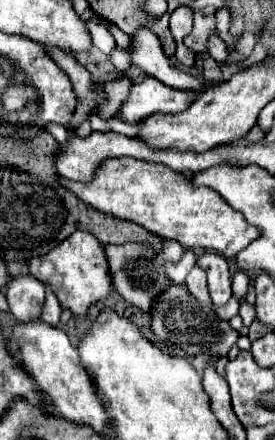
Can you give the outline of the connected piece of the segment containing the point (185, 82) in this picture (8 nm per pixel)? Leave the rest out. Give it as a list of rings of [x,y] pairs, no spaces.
[[[148,28],[136,32],[136,36],[130,40],[130,58],[148,76],[160,80],[162,84],[174,90],[192,90],[192,92],[204,90],[204,84],[194,74],[184,72],[172,66],[172,62],[168,62],[168,58],[160,48],[160,40]]]

